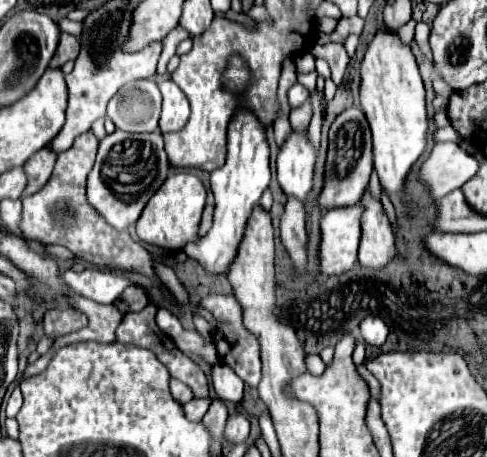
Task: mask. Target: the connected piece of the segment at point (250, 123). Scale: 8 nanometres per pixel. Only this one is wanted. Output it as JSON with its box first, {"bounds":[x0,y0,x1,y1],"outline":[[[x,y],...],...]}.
{"bounds":[183,109,271,277],"outline":[[[241,109],[229,125],[227,163],[211,173],[211,191],[215,195],[213,227],[205,237],[187,243],[183,249],[187,257],[199,261],[205,273],[217,277],[229,271],[243,241],[249,215],[253,213],[253,207],[259,203],[263,191],[269,187],[269,181],[271,181],[271,171],[269,171],[269,145],[267,145],[265,129],[253,117],[253,113]]]}

